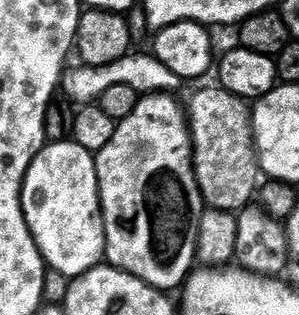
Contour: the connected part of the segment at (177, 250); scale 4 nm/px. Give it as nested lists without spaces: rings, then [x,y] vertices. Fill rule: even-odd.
[[[166,93],[141,96],[134,111],[118,122],[114,139],[110,139],[110,143],[95,154],[100,210],[104,213],[104,255],[107,264],[165,291],[179,290],[197,264],[198,223],[200,214],[206,208],[192,166],[192,135],[188,132],[188,118],[181,102],[179,105],[176,99]]]

